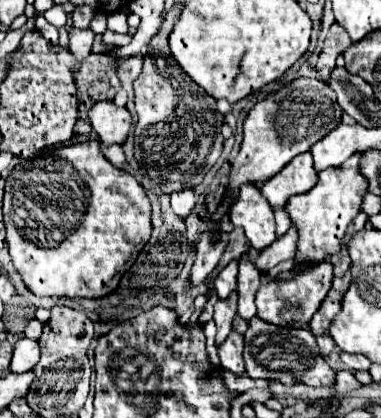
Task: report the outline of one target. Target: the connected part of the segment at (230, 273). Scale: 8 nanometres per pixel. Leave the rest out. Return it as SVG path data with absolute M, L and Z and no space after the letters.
M231 261L231 263L217 275L217 279L213 281L213 285L215 285L217 297L219 297L219 299L227 299L227 297L237 289L237 263Z

